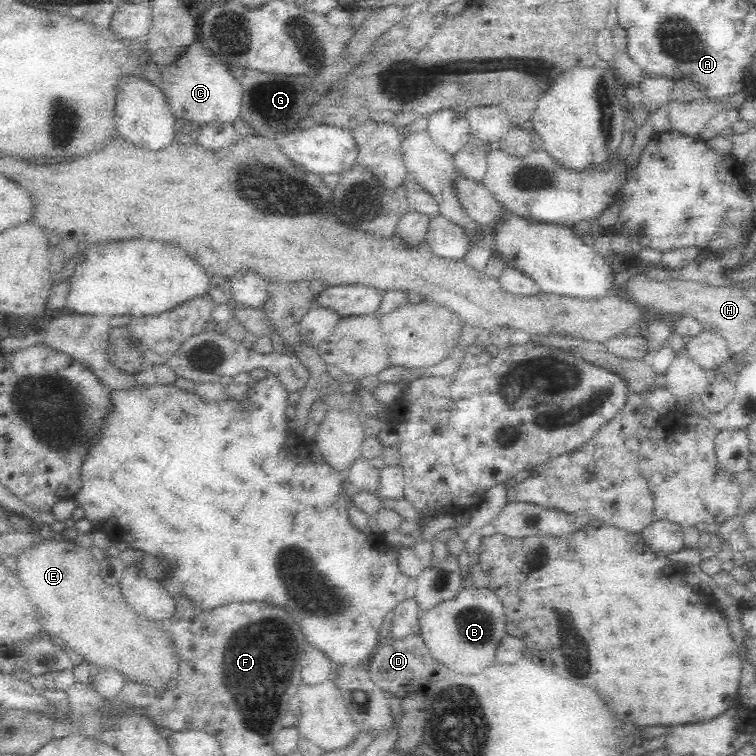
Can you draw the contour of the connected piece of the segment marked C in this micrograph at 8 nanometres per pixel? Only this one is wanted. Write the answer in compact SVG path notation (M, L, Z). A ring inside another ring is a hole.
M195 38L184 50L164 66L158 66L160 88L176 119L194 121L200 126L209 122L232 123L239 114L242 88L230 74L227 64L212 54L204 41Z

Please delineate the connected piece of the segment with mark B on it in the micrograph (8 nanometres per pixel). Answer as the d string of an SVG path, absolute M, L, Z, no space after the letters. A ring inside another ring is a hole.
M466 586L452 598L419 611L416 631L430 647L432 656L460 672L476 672L494 658L494 646L504 634L504 606L496 590L487 586Z

